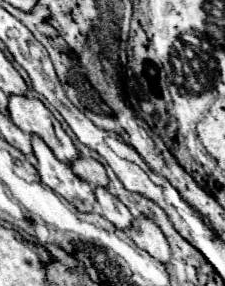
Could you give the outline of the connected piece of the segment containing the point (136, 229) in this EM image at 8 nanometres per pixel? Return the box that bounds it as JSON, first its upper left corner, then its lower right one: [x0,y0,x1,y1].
[130,215,170,263]

